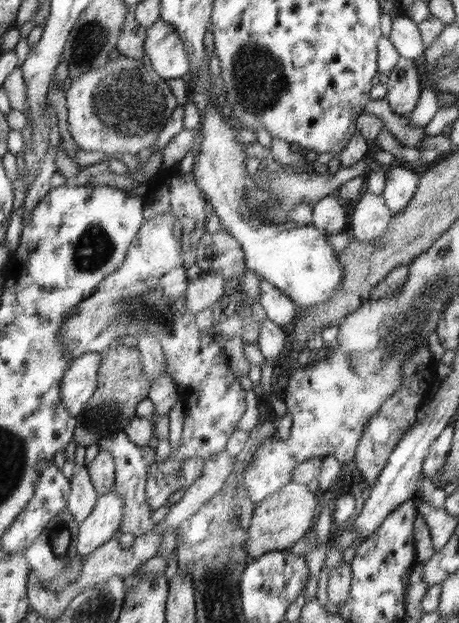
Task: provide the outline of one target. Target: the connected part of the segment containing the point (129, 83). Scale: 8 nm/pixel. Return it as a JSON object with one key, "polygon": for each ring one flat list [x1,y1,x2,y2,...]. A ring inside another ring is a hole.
{"polygon":[[123,54,116,60,109,59,104,68,90,70,71,80,66,93,69,131,74,142,86,152,102,150,106,159,115,156,120,159,126,150,128,154,137,155,143,148,154,144,178,106,162,77,156,75,151,68,146,68,143,60,134,60]]}

